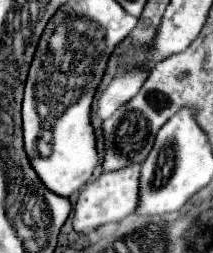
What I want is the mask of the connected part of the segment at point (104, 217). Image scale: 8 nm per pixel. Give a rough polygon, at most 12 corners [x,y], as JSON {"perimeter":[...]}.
{"perimeter":[[139,164],[103,172],[73,208],[91,232],[137,208]]}

